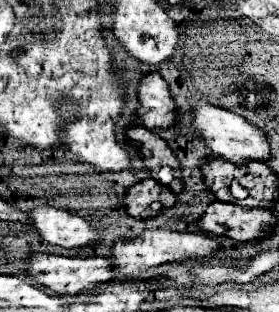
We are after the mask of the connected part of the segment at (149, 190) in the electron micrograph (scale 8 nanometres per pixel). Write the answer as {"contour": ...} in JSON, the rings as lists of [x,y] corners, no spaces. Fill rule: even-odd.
{"contour":[[[144,179],[138,185],[130,187],[130,191],[126,193],[126,209],[132,217],[136,219],[150,219],[156,217],[154,213],[148,213],[148,209],[152,207],[152,203],[160,201],[162,193],[170,191],[164,185],[158,185],[154,179]]]}

